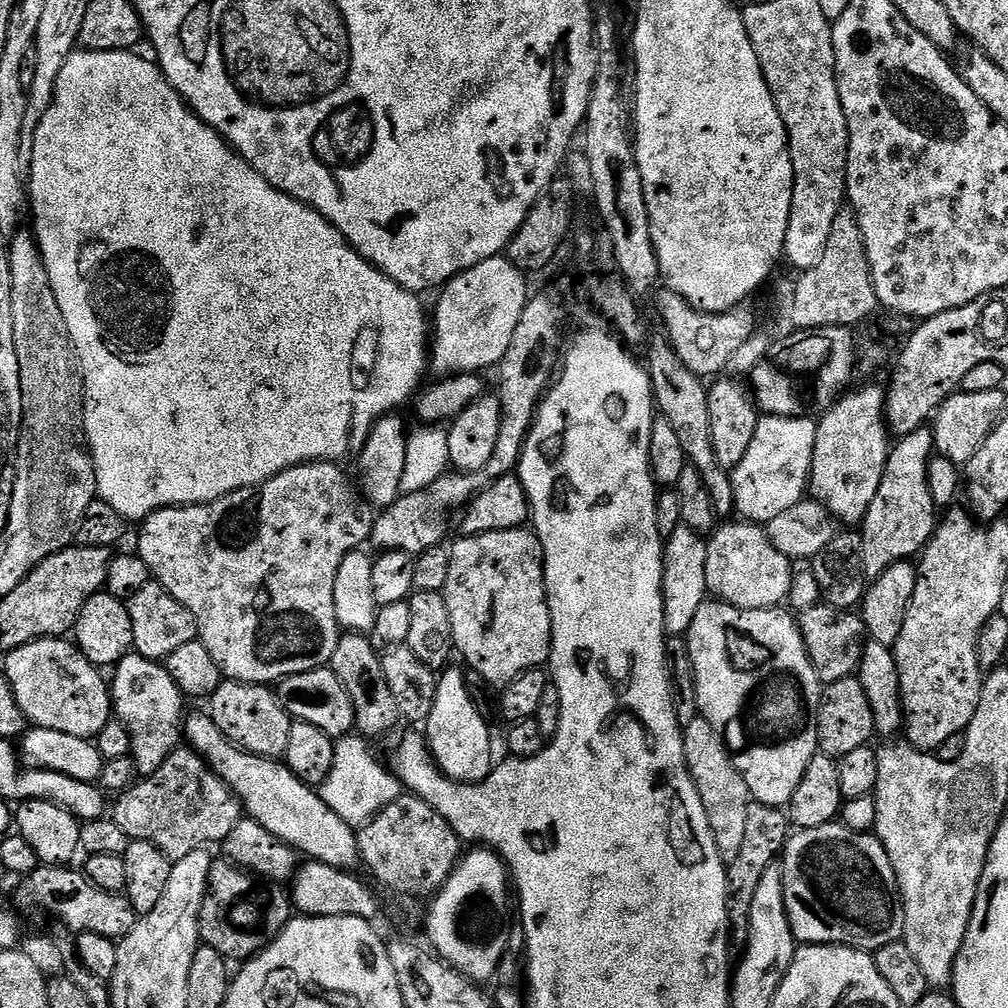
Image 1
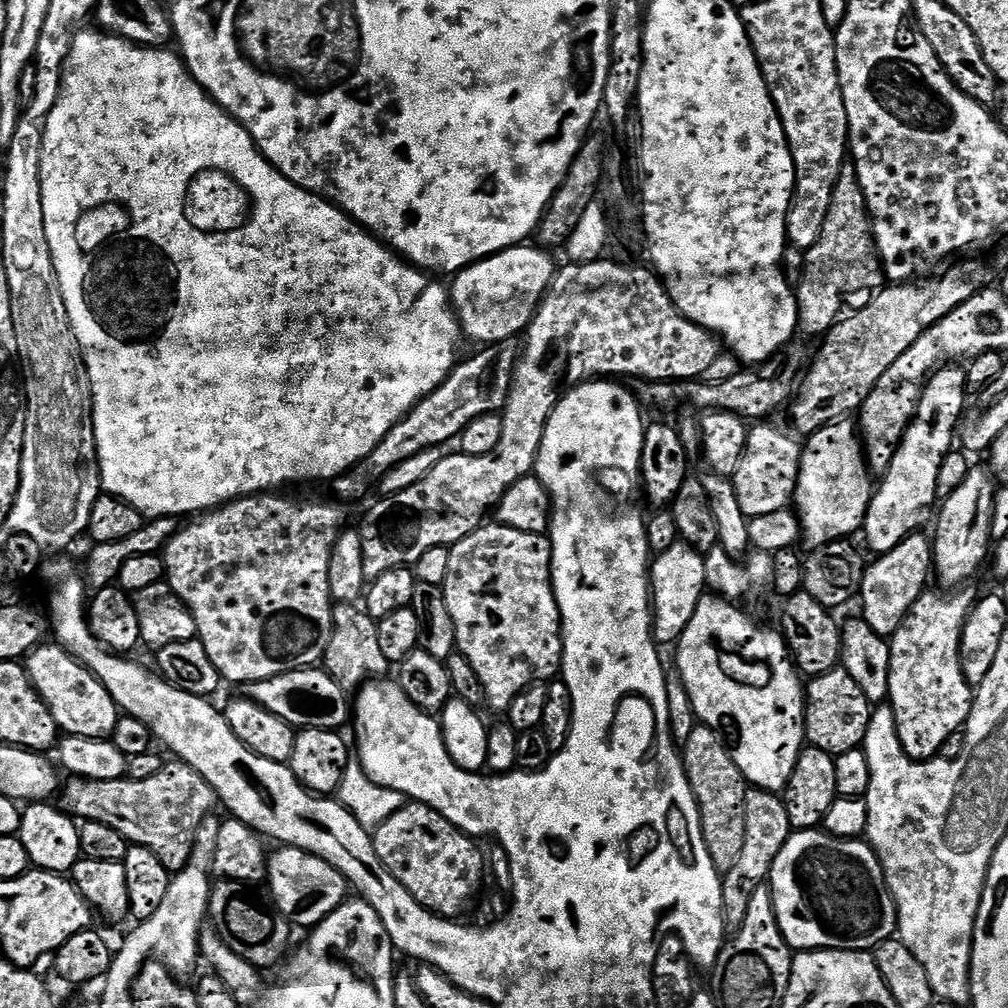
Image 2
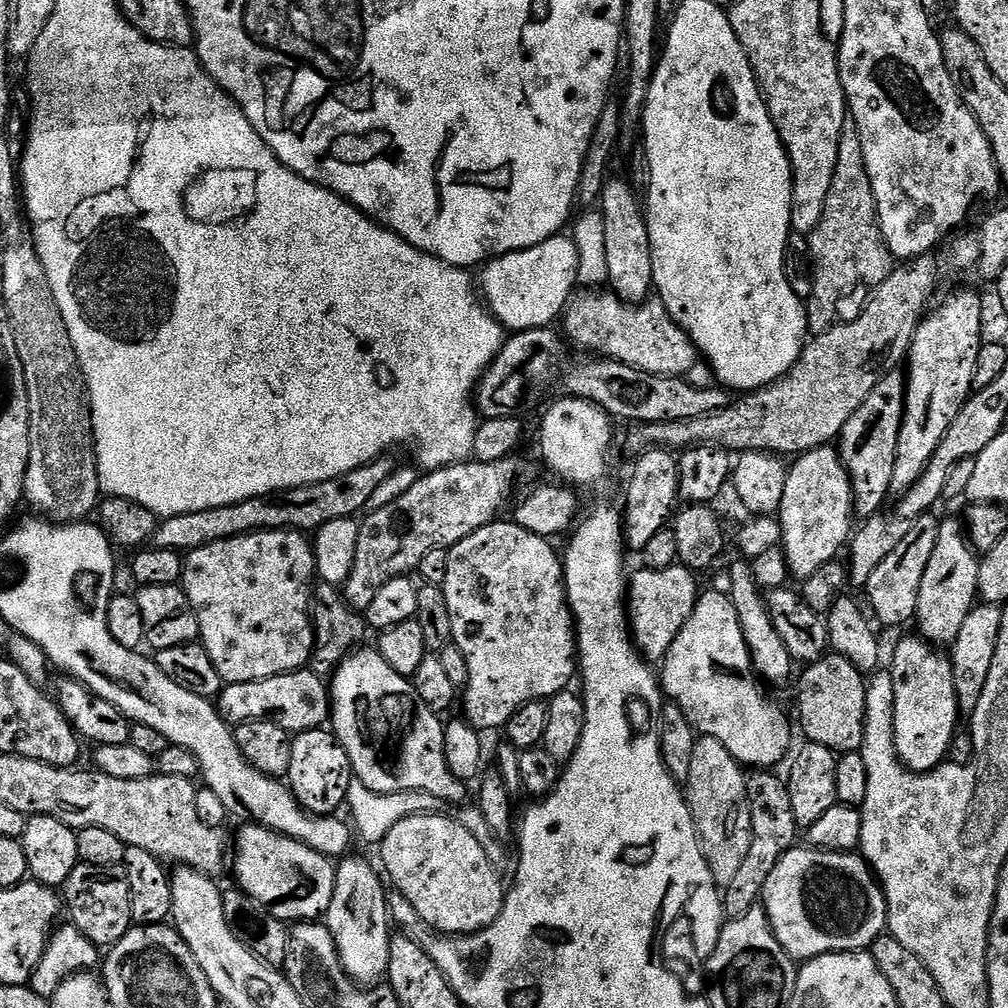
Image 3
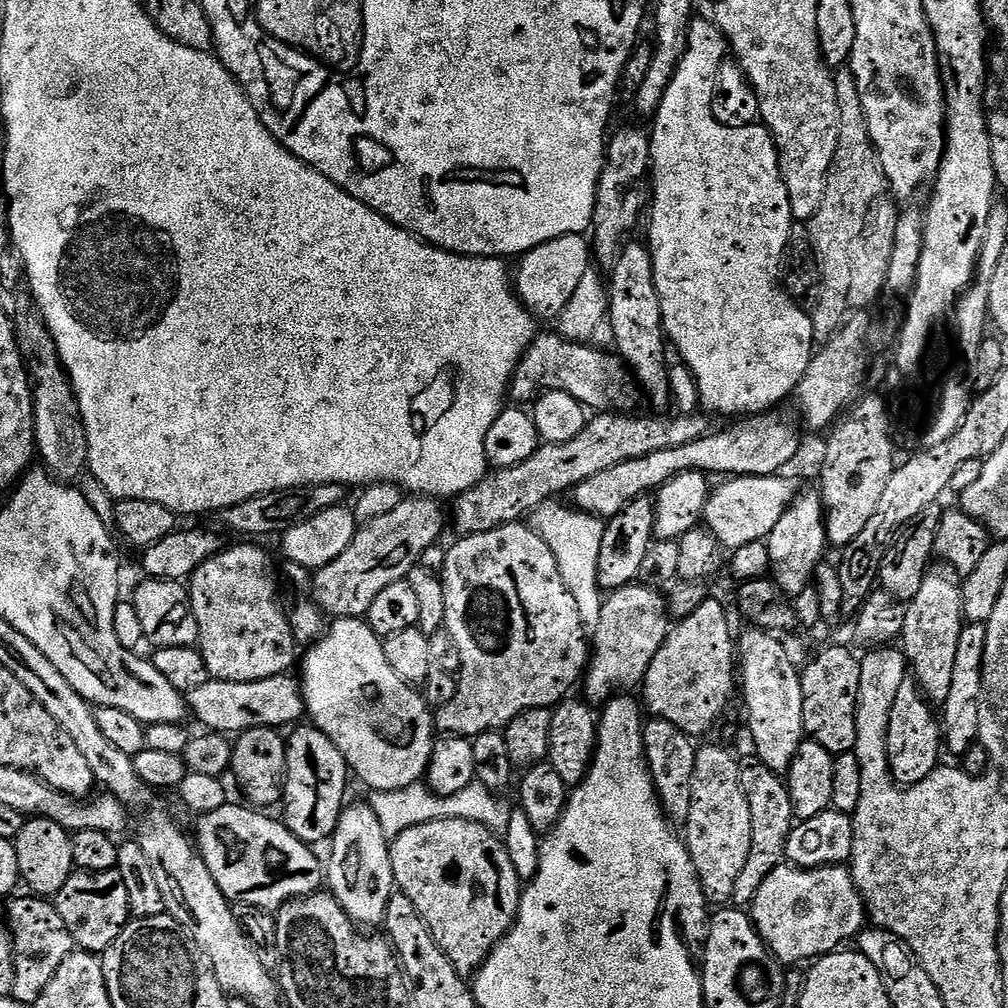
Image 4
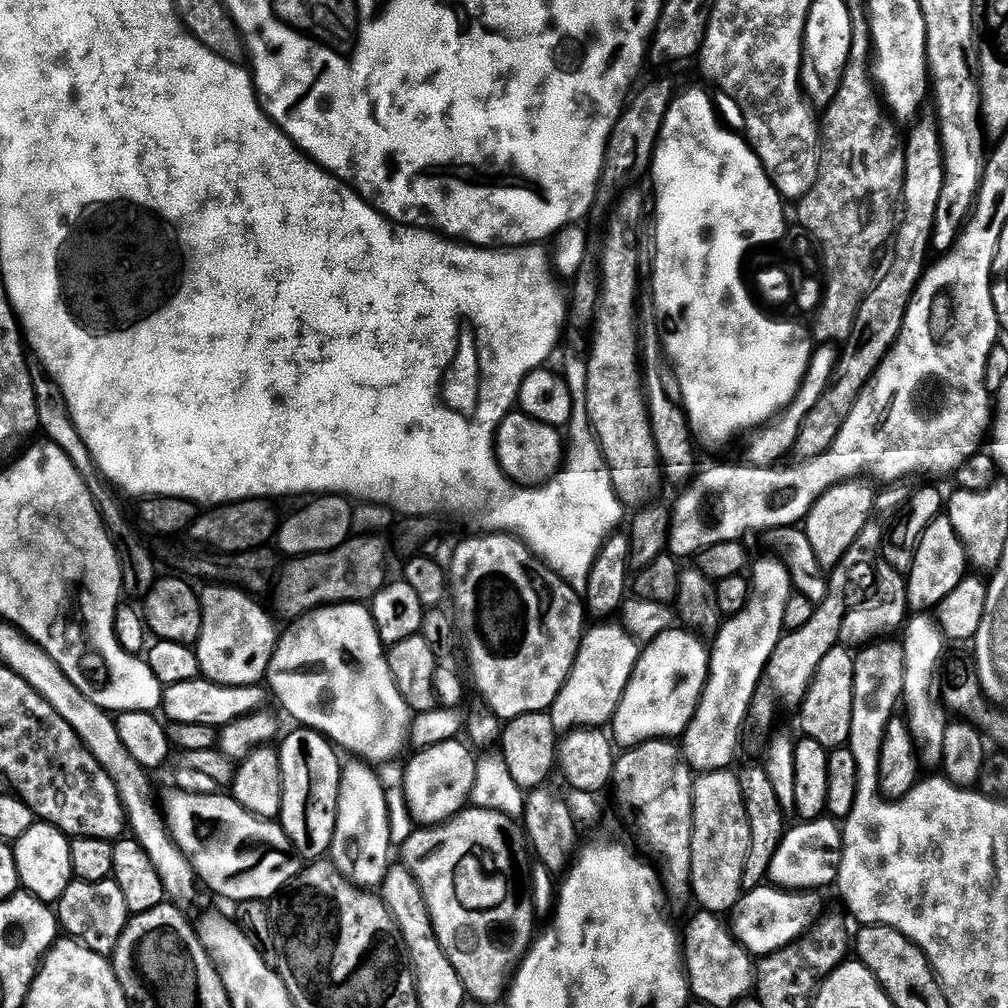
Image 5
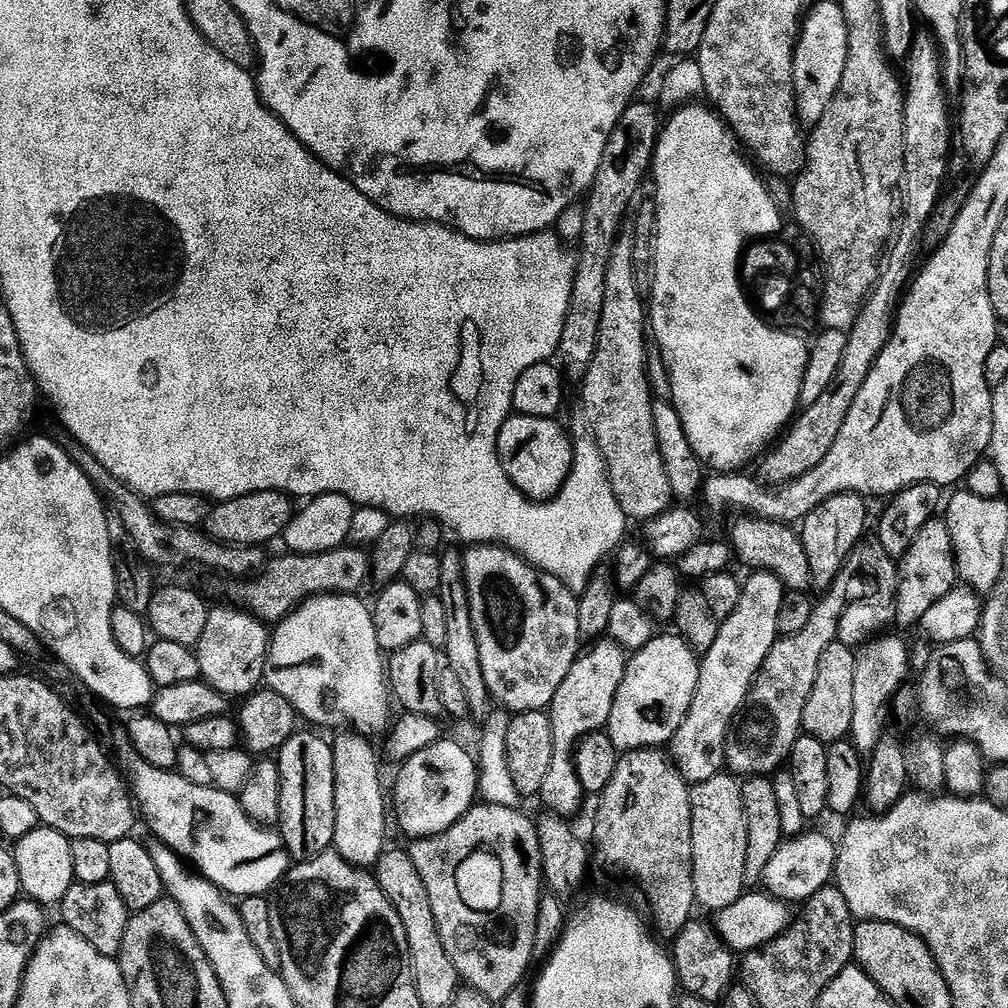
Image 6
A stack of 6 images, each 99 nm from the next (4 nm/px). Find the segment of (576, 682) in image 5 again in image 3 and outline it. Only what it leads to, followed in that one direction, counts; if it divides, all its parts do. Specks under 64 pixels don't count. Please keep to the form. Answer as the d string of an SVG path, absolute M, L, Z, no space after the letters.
M677 562L671 568L654 570L643 566L631 573L626 593L626 611L633 641L640 655L649 662L663 661L664 655L674 646L674 638L686 626L696 605L697 573Z

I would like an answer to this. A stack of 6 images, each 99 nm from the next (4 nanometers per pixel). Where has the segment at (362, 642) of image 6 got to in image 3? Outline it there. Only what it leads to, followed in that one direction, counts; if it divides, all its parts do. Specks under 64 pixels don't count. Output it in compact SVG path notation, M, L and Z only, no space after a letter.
M357 650L340 663L330 680L332 715L330 728L336 741L346 750L355 779L364 781L375 792L424 792L437 802L463 805L468 792L465 781L456 777L446 762L444 729L441 717L431 712L412 689L411 679L386 666L379 651Z

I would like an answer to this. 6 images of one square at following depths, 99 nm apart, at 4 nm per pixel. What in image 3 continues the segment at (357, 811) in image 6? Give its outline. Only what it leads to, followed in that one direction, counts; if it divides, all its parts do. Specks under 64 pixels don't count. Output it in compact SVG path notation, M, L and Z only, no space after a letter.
M355 854L341 859L336 864L334 898L326 913L326 923L336 943L340 964L353 981L364 986L372 986L388 970L388 951L390 950L390 913L388 897L384 892L385 881L381 873L372 869L368 860Z

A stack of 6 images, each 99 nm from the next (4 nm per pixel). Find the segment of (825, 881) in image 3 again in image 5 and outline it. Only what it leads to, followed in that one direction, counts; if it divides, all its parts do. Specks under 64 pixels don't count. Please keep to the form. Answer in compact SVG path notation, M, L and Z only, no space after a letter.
M761 886L753 892L745 892L730 913L732 933L753 957L763 958L782 950L821 919L824 904L816 896L819 895L815 891L785 891L775 886Z

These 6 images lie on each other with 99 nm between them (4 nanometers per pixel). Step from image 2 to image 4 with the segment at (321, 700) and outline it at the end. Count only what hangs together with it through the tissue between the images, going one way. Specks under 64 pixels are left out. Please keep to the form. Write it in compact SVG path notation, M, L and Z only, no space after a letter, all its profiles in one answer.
M285 674L266 678L258 682L226 682L225 680L208 679L204 685L198 689L187 693L186 704L192 712L205 724L208 732L219 732L221 734L239 734L251 728L275 728L283 729L283 724L295 725L301 715L305 715L304 694L301 685L295 679L291 680L291 675Z

